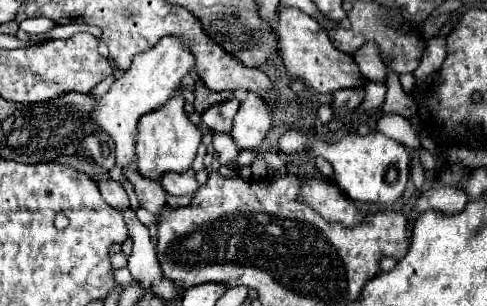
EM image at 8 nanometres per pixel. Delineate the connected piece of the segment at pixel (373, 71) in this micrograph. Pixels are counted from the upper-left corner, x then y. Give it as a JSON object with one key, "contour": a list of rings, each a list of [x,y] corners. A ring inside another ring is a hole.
{"contour":[[[366,42],[364,48],[360,48],[358,52],[354,52],[354,62],[358,64],[360,72],[364,76],[368,76],[370,80],[384,80],[386,82],[386,64],[380,58],[380,50],[376,48],[376,44]]]}

